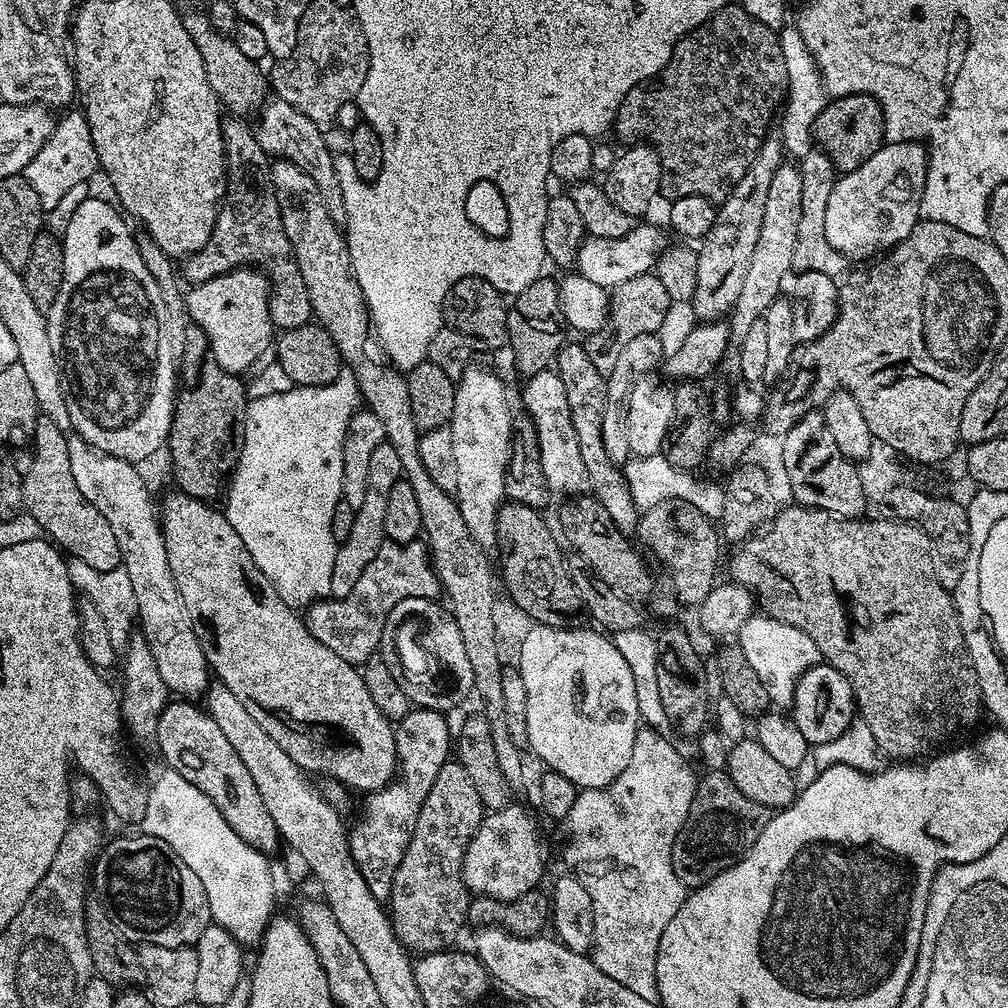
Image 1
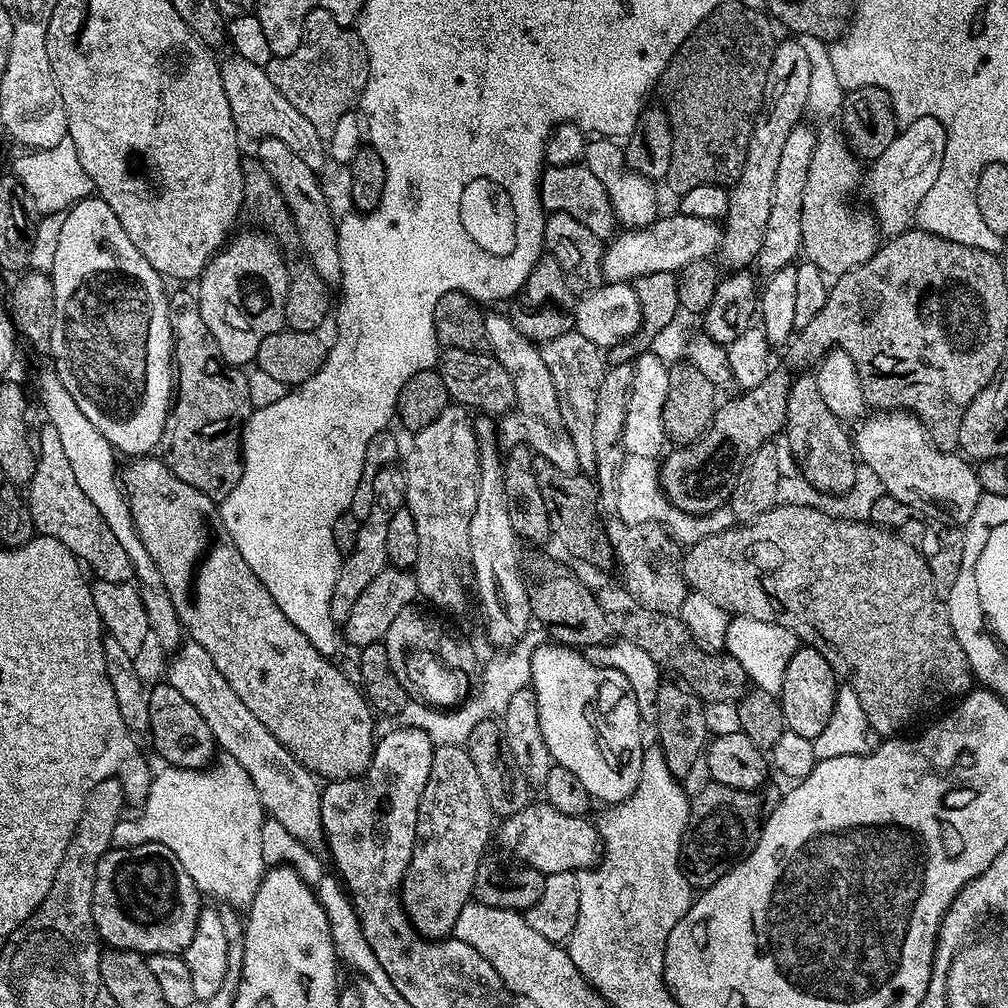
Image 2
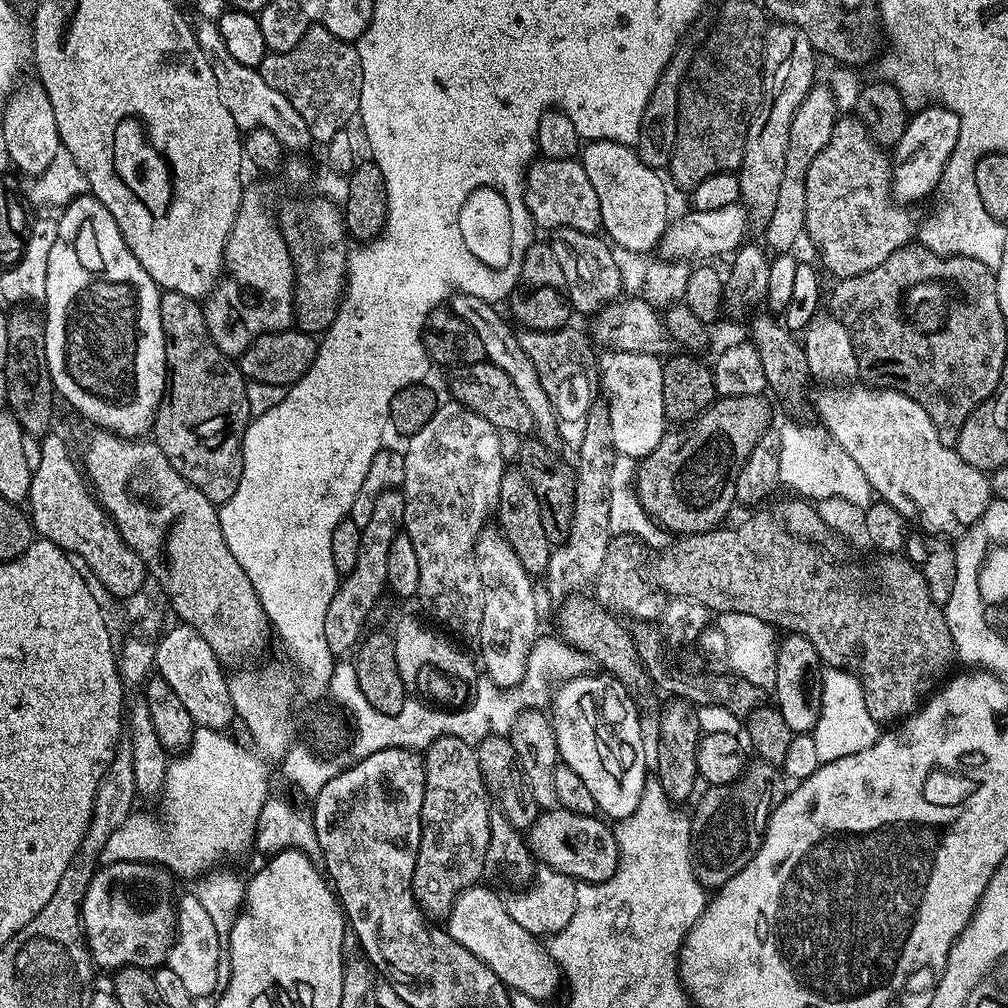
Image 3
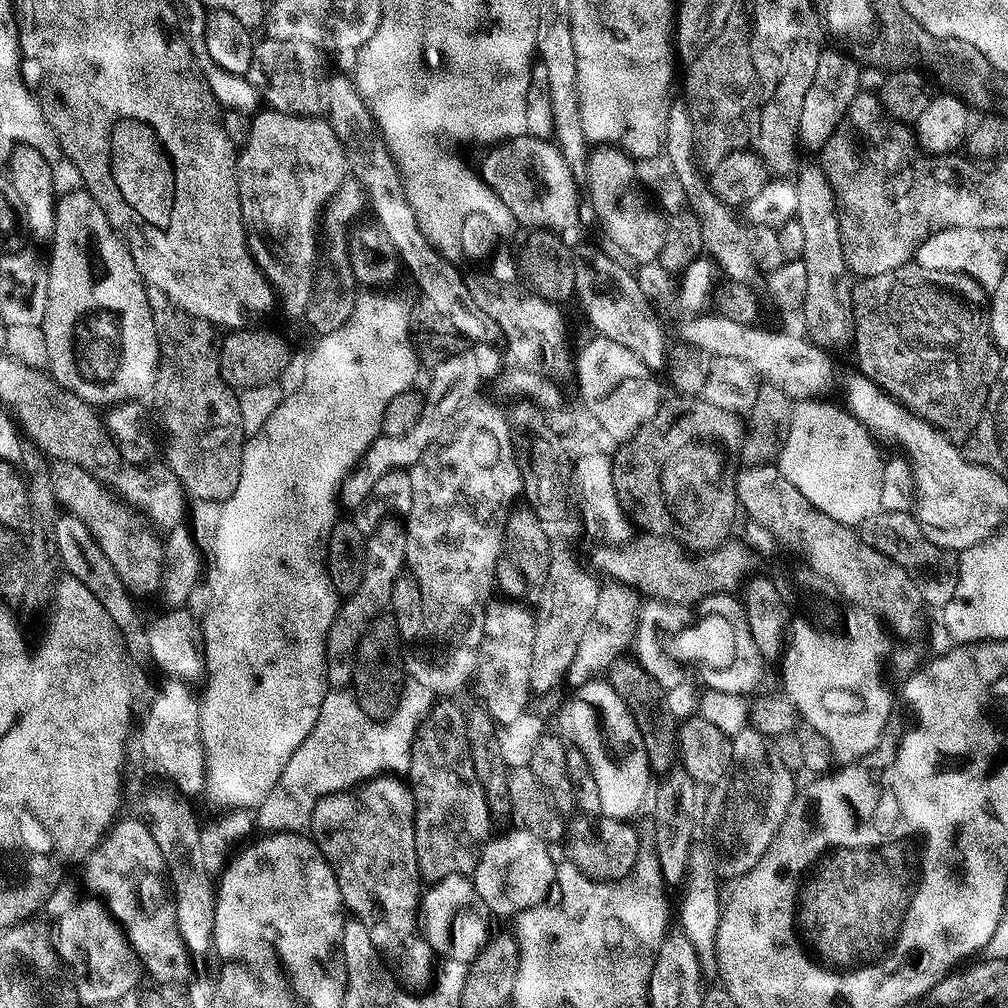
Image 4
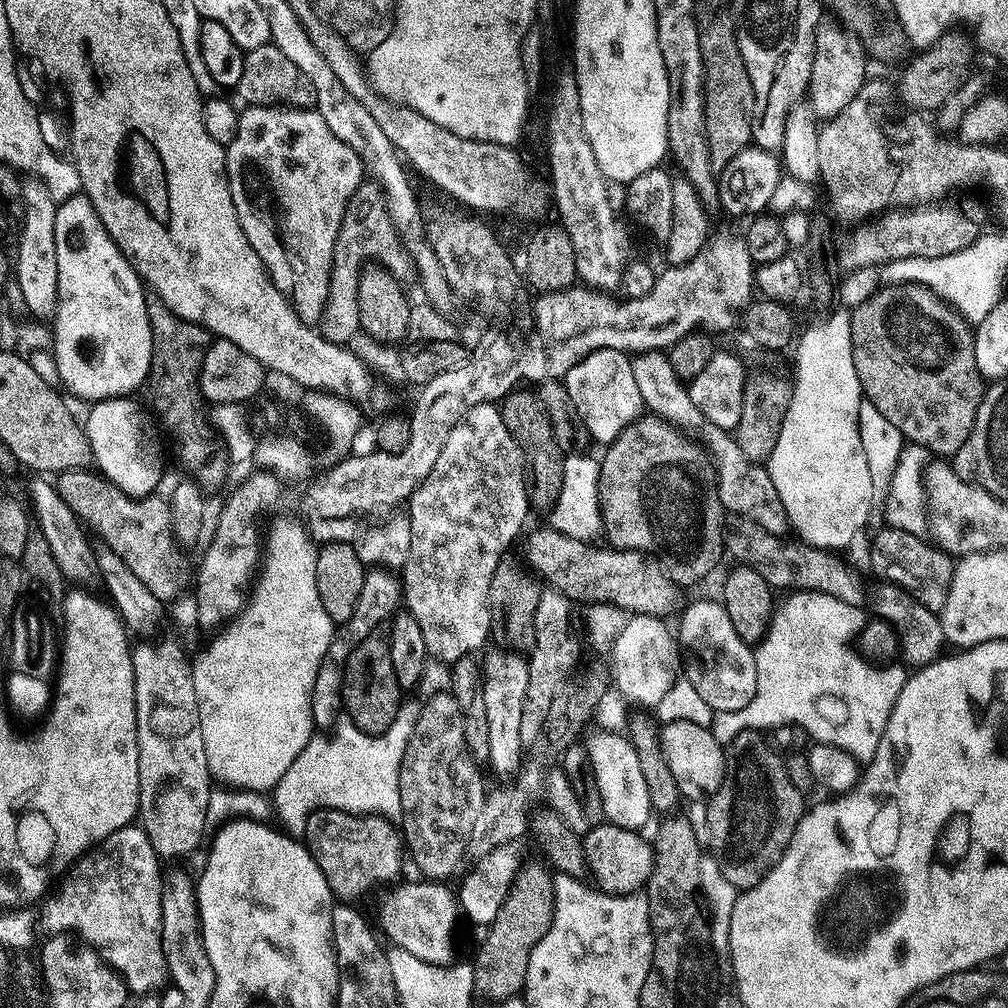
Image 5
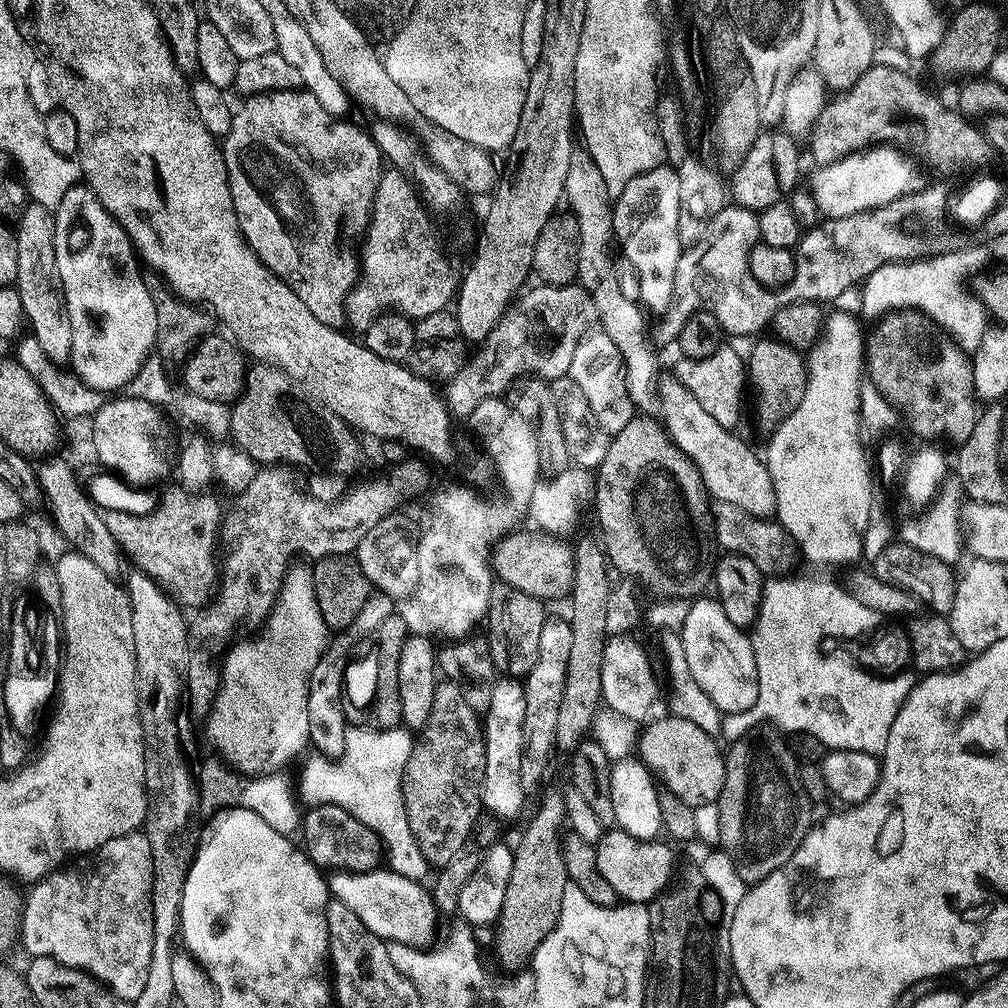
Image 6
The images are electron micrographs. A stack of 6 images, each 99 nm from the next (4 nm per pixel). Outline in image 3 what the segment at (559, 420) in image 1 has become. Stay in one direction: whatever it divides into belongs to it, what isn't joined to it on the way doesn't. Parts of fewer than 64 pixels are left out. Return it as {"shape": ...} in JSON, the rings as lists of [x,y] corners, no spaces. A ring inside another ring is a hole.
{"shape":[[[456,292],[451,297],[450,304],[451,302],[451,315],[464,320],[466,326],[470,326],[470,330],[474,330],[474,334],[478,334],[478,338],[482,338],[487,363],[506,370],[506,374],[510,374],[514,386],[518,386],[518,394],[522,394],[522,402],[526,402],[530,414],[534,414],[535,431],[538,433],[539,439],[545,442],[555,441],[557,434],[554,406],[550,406],[550,398],[546,398],[546,390],[542,390],[542,382],[538,382],[538,370],[534,370],[534,362],[530,362],[530,354],[526,354],[526,350],[522,350],[519,335],[515,331],[512,333],[513,325],[507,319],[504,321],[496,313],[497,309],[482,298],[474,298],[465,292]]]}

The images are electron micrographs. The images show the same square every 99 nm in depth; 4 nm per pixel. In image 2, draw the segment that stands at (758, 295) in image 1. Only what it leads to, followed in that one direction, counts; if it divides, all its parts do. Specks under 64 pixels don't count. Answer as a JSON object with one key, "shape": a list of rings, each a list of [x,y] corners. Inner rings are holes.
{"shape":[[[801,122],[790,130],[778,158],[778,170],[774,170],[774,194],[770,198],[770,218],[766,222],[766,238],[762,238],[762,250],[756,255],[755,267],[760,267],[764,274],[781,270],[787,264],[801,255],[802,249],[802,193],[806,191],[806,174],[810,170],[810,157],[814,154],[814,146],[818,135],[817,129],[807,128],[807,123]]]}

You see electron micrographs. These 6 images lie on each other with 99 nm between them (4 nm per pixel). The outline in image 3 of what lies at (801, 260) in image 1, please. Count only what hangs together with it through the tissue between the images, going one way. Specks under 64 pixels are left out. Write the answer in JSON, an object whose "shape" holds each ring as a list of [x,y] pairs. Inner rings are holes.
{"shape":[[[844,114],[837,119],[830,142],[822,146],[822,154],[818,154],[818,158],[810,162],[810,170],[806,170],[806,236],[816,243],[821,262],[833,272],[836,280],[866,274],[866,270],[882,266],[890,254],[905,247],[914,236],[912,216],[904,209],[907,207],[894,199],[894,188],[884,188],[884,180],[894,180],[894,164],[884,164],[888,152],[880,156],[885,149],[882,147],[876,152],[879,146],[863,121],[855,115]]]}

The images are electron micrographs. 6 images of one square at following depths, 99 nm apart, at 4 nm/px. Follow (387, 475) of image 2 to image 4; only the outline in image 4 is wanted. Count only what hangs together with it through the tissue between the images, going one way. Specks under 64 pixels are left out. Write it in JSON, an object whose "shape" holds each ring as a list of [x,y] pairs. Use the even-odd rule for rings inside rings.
{"shape":[[[389,518],[381,522],[378,530],[364,541],[364,565],[362,566],[362,582],[354,594],[350,594],[337,607],[336,616],[330,622],[330,630],[324,643],[324,674],[328,677],[328,687],[347,689],[352,683],[354,662],[358,642],[362,634],[385,611],[390,602],[390,590],[394,582],[406,568],[406,534],[403,523],[399,519]]]}

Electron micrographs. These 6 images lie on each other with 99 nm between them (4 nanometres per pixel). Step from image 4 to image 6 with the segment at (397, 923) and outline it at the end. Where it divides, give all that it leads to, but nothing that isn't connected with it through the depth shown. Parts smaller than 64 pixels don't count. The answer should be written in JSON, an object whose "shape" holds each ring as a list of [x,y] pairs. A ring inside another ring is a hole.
{"shape":[[[324,804],[321,808],[308,808],[302,816],[303,836],[303,847],[317,868],[331,870],[333,873],[379,869],[386,852],[380,836],[362,822],[358,822],[358,818],[342,810],[342,806]]]}

